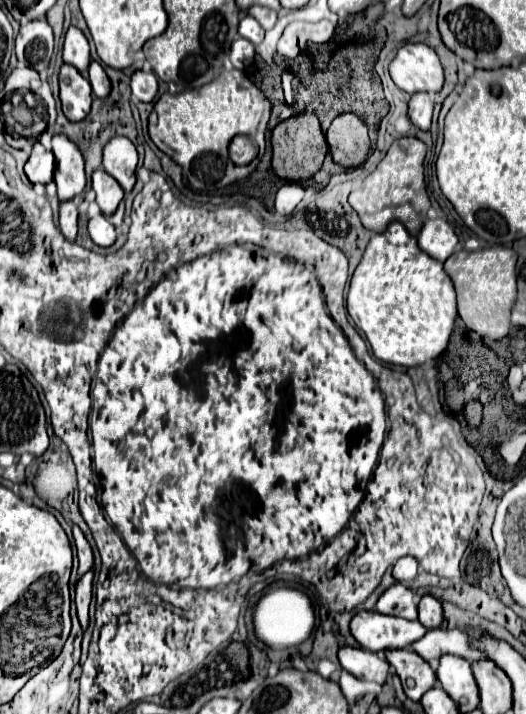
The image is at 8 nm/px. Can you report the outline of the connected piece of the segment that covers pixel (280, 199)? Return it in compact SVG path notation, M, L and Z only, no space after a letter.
M286 183L278 189L276 193L276 211L282 215L290 215L296 205L302 201L304 197L304 187L298 183Z

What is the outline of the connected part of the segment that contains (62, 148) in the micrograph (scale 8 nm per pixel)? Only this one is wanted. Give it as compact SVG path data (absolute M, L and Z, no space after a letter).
M54 135L52 151L56 155L54 183L58 185L58 199L70 201L82 195L86 189L86 173L84 157L78 151L78 147L66 135Z

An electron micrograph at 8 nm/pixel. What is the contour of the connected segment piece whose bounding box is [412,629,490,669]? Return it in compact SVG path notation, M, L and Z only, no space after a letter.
M430 629L422 639L412 643L412 649L424 657L434 669L438 669L438 661L442 655L458 655L470 663L480 659L490 659L482 649L474 649L470 645L470 637L458 629Z

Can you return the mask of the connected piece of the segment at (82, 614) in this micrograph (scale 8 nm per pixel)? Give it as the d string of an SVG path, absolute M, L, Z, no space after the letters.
M88 571L78 583L76 583L76 611L78 621L85 630L89 625L89 608L92 601L92 571Z

